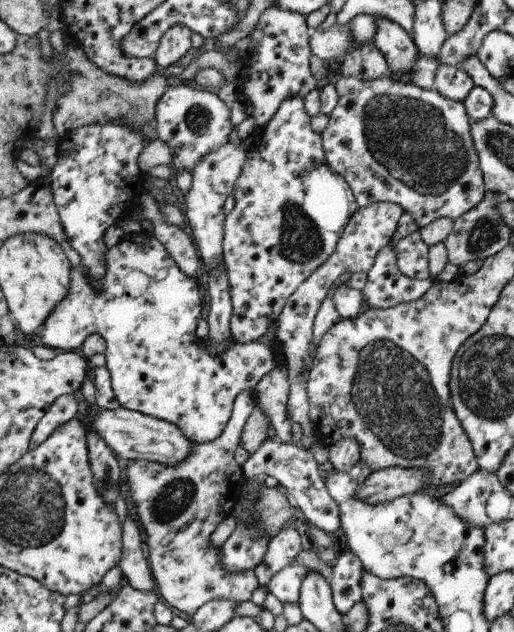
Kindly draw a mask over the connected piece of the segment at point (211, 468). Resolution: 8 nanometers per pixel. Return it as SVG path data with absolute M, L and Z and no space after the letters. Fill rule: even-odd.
M244 390L234 398L229 420L220 437L208 443L194 443L192 452L180 464L154 465L134 460L122 470L128 505L142 526L151 579L163 602L168 602L178 612L192 616L209 601L248 601L257 587L252 571L226 574L220 568L220 548L208 545L211 533L232 514L242 494L245 480L241 466L232 458L240 445L242 424L255 407L253 393Z

